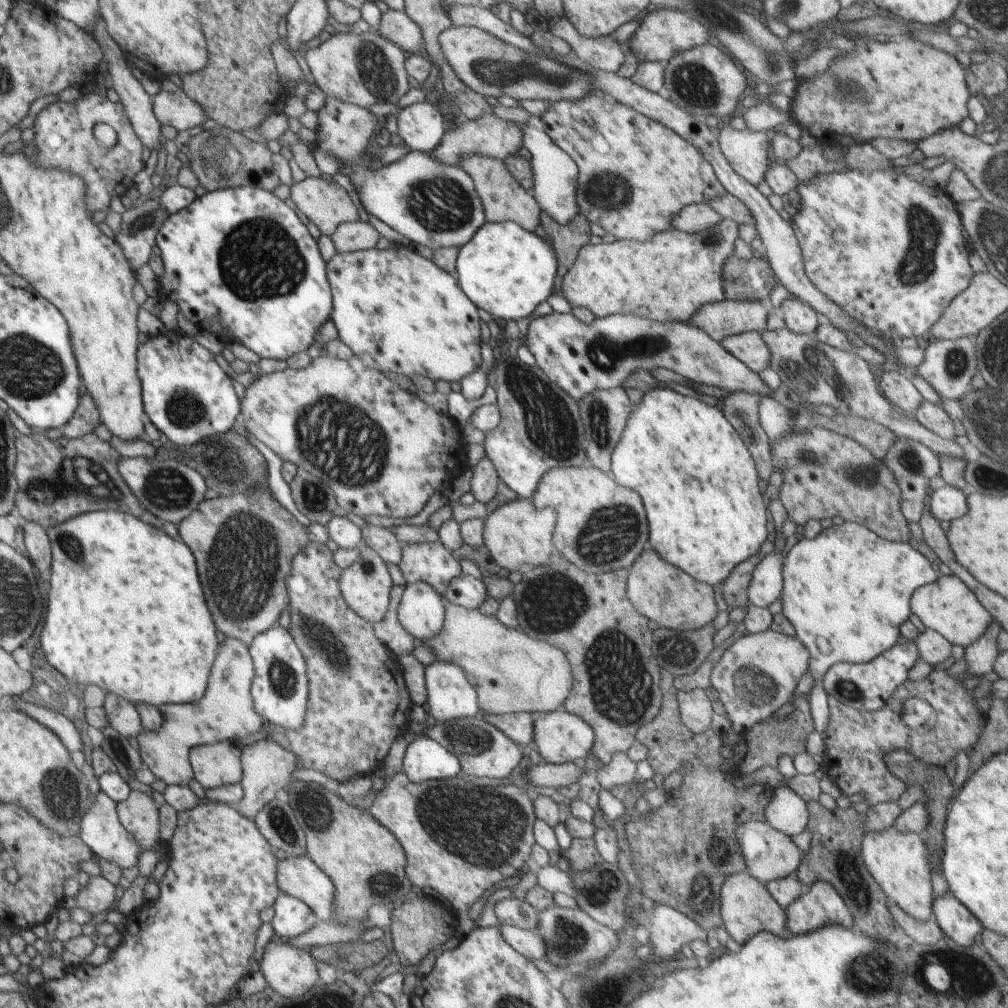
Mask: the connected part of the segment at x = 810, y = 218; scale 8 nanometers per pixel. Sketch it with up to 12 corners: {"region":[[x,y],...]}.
{"region":[[893,171],[816,174],[806,277],[886,339],[975,276],[957,204]]}

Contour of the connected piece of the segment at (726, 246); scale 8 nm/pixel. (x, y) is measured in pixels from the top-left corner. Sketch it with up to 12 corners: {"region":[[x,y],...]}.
{"region":[[736,222],[588,244],[560,293],[596,318],[722,302]]}

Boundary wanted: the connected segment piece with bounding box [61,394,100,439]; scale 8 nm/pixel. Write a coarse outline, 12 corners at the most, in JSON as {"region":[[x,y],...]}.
{"region":[[84,394],[63,437],[93,433],[100,423],[94,400]]}

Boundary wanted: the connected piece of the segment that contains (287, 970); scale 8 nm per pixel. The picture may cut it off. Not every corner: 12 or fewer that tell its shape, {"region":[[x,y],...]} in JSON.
{"region":[[273,937],[259,962],[269,987],[285,998],[319,981],[307,949]]}

